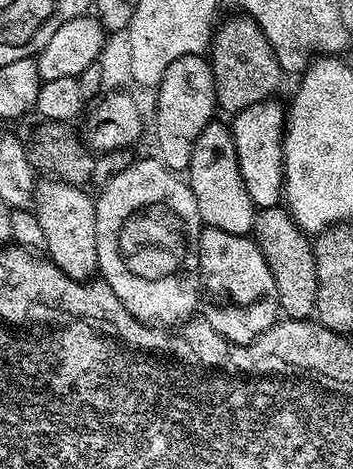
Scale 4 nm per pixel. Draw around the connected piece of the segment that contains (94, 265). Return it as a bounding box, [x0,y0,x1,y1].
[32,179,98,279]

